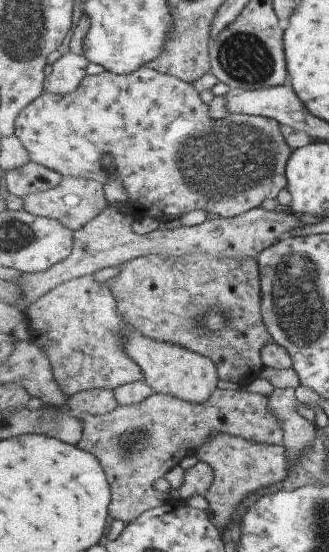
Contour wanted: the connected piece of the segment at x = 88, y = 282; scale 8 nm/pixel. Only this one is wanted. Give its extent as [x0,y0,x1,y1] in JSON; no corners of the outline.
[28,274,144,397]

